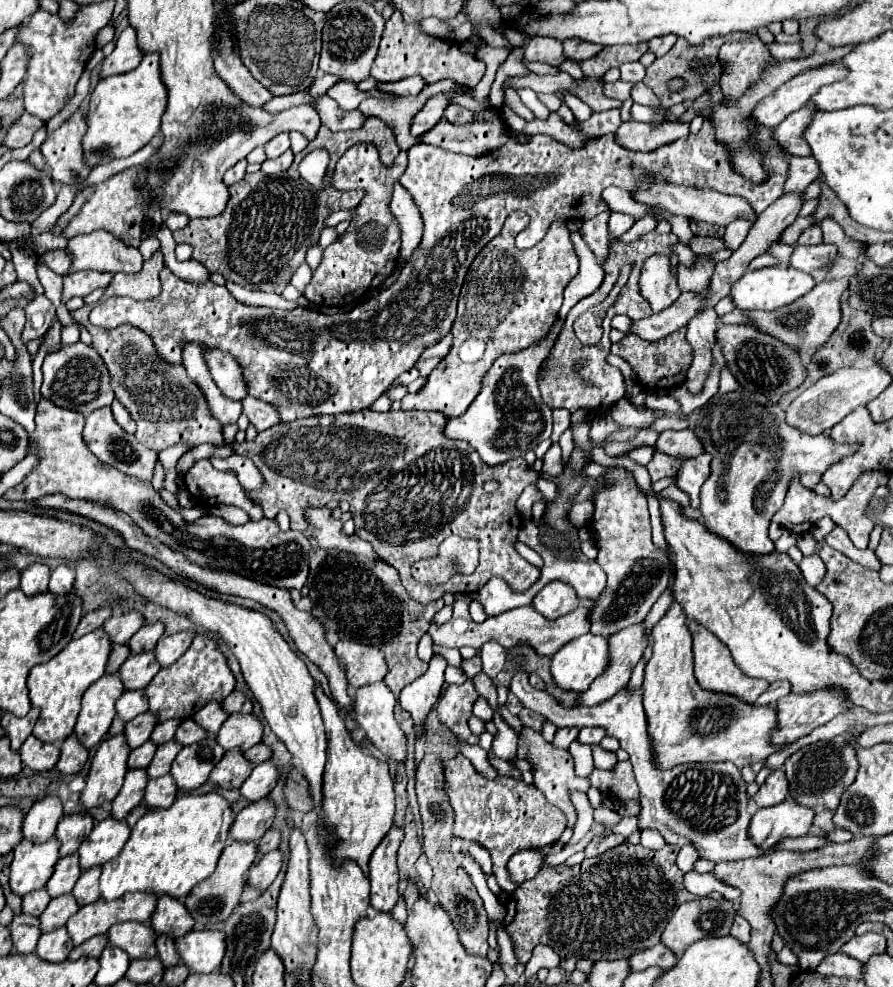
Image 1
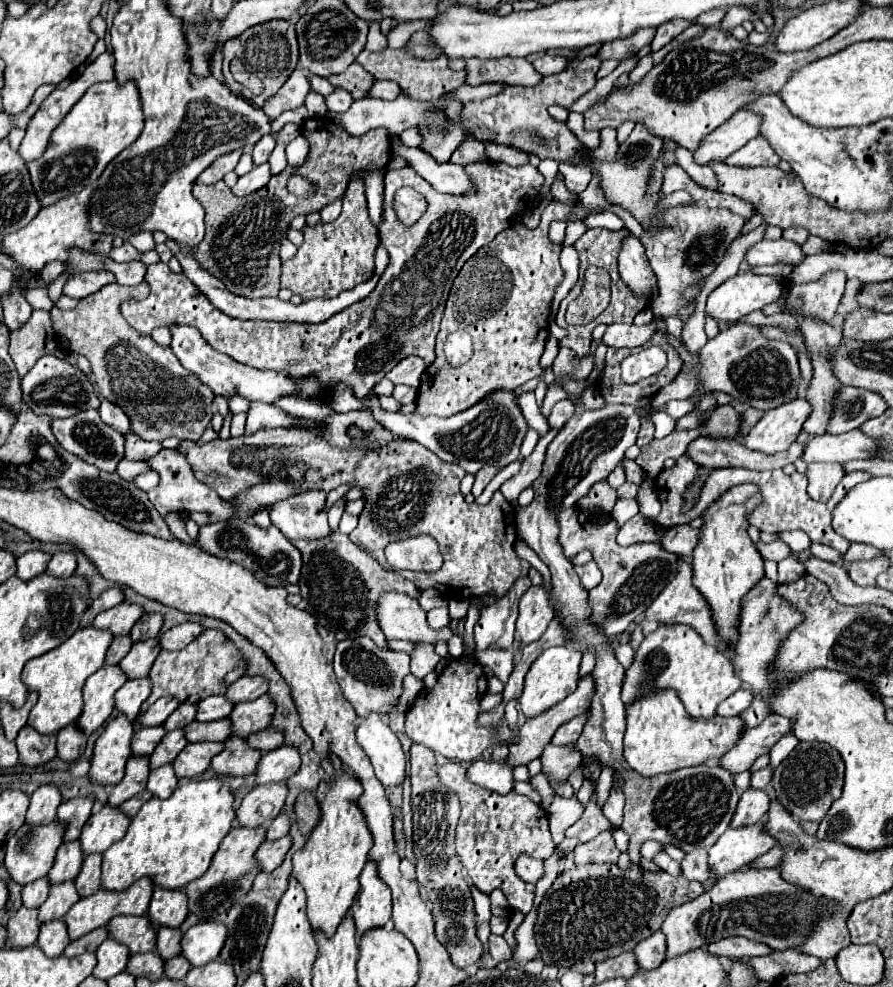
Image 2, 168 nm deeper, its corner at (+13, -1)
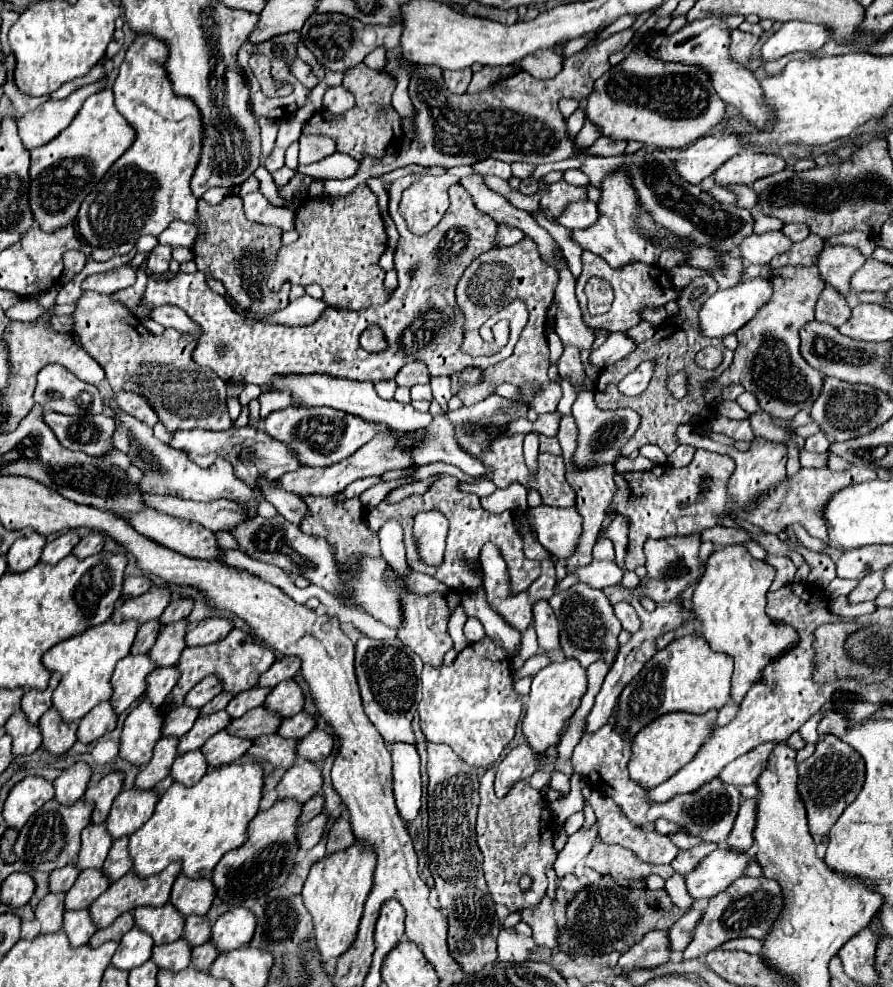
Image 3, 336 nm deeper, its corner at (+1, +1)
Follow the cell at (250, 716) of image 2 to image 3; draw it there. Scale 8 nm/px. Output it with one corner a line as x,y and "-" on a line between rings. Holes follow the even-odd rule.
283,681
277,685
263,703
265,709
277,713
279,717
291,717
303,709
303,695
295,681

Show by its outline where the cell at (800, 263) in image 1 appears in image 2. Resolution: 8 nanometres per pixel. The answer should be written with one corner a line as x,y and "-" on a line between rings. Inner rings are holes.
761,239
753,247
747,249
745,253
745,263
753,269
759,265
775,265
775,263
787,263
787,265
797,265
803,259
803,251
797,243
791,243
787,239
777,239
777,241
767,241

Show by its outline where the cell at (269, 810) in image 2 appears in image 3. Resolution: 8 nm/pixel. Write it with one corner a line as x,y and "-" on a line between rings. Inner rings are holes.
297,761
293,767
285,771
275,791
279,795
279,801
295,799
297,803
303,805
305,801
309,801
313,795
321,791
321,783
323,783
321,769
315,763

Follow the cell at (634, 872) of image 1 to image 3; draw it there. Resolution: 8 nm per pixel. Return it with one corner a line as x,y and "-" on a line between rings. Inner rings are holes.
601,875
595,885
583,887
565,907
565,929
559,929
557,943
565,955
603,955
611,951
625,953
649,931
669,929
689,909
677,907
665,889
631,889
613,883
611,875

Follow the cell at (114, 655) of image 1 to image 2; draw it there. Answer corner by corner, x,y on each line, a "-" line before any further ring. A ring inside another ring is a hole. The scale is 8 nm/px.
117,635
117,637
113,639
109,651
107,651
107,659
105,659
105,663
107,663
107,665
117,665
117,663
129,653
131,645
133,645
131,635

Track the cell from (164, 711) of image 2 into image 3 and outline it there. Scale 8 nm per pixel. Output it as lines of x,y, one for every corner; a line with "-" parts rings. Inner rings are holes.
207,677
203,679
199,685
195,685
187,695
185,695
185,705
189,707
201,707
207,701
211,701
217,693
221,693
221,685
219,681
215,681
215,677

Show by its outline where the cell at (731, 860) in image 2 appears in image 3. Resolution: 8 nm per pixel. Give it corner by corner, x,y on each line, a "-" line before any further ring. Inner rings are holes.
717,847
695,867
693,873
685,877
687,891
693,899
709,899
739,879
747,865
753,861
755,855
749,851

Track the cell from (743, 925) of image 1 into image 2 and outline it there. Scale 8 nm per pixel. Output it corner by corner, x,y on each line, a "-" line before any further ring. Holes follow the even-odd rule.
727,937
719,943
711,943
707,951
719,957
753,957
769,955
772,949
763,943
751,943
743,937

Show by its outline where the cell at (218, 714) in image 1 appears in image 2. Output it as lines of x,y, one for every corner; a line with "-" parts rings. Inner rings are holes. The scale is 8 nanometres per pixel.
213,695
213,697
207,697
199,703
199,709
197,709
197,721
219,721
219,719
225,719
231,715
233,711
233,703
227,701
225,695

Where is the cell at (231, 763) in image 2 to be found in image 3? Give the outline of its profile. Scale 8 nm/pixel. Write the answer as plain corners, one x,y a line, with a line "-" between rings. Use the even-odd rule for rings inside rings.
263,735
259,741
253,741
247,755
261,757
275,769
289,769
295,763
295,745
297,741
283,739
279,735

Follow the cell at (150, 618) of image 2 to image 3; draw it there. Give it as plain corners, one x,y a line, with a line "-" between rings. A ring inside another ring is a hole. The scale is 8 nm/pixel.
175,599
161,613
159,623
161,625
169,625
169,623
175,623
175,621
181,621
181,619
185,619
189,615
189,611
191,611
191,601
187,601
187,599

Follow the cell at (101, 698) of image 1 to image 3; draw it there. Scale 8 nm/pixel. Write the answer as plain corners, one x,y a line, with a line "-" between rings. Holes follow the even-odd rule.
127,655
121,659
111,675
113,695
109,703
115,713
123,713
145,691
145,677
155,669
149,655

